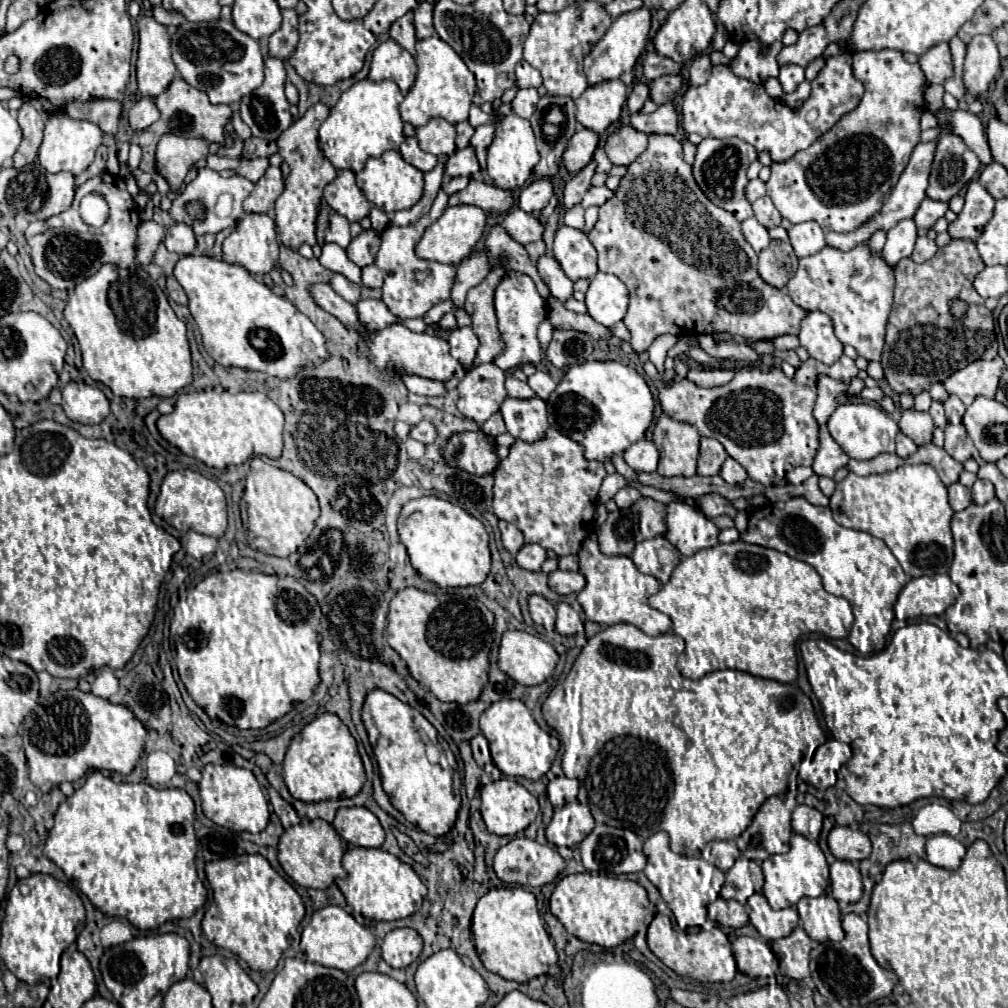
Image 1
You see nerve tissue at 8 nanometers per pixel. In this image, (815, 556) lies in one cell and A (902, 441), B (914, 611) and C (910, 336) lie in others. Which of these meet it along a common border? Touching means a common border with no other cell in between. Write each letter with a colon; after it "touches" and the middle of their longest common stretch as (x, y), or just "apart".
A: apart
B: touches (897, 597)
C: apart

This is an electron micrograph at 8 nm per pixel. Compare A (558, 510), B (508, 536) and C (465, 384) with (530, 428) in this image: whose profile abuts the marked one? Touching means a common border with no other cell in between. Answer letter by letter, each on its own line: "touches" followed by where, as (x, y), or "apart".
A: touches (532, 441)
B: apart
C: touches (501, 403)

